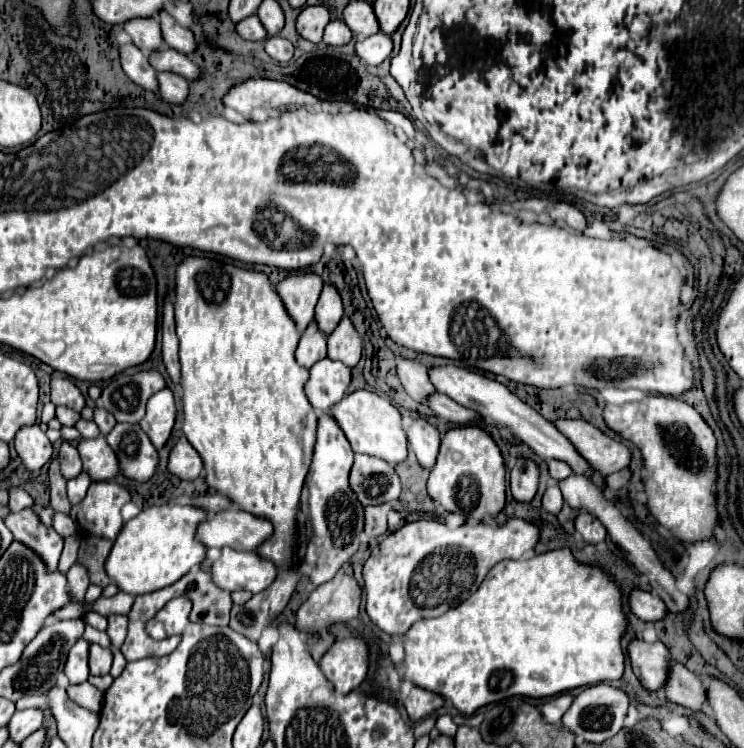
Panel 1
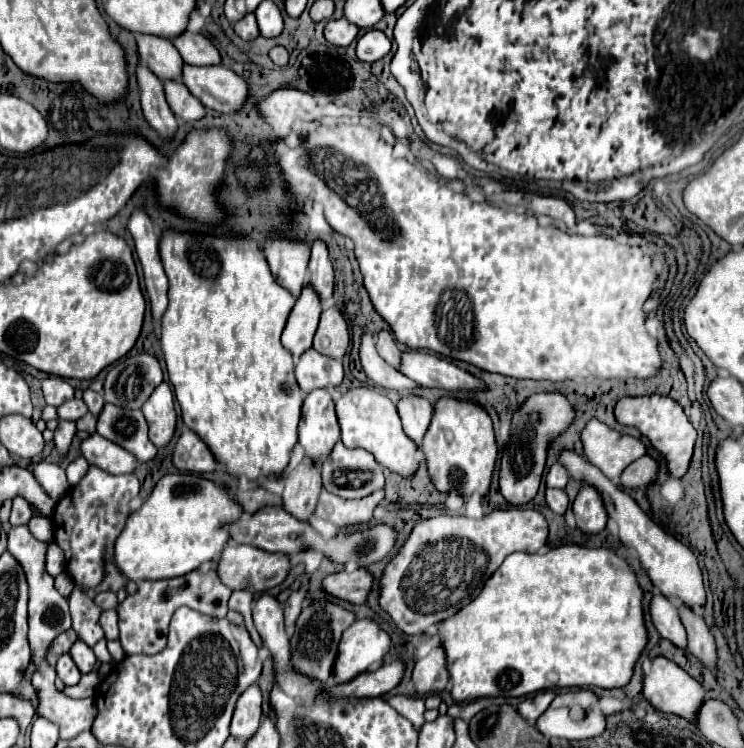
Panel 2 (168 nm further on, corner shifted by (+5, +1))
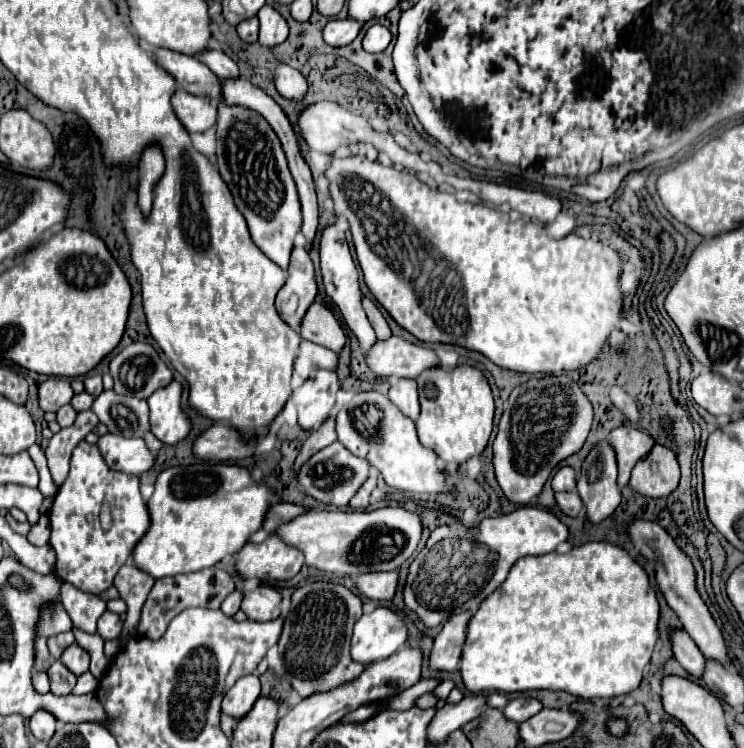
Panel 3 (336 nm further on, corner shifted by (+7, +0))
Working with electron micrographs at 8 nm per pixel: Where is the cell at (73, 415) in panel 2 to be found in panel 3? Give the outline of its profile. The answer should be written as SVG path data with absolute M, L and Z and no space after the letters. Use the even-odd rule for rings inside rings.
M81 392L81 394L75 394L75 396L73 396L71 404L73 404L73 408L75 408L77 412L81 412L81 410L91 408L93 400L95 400L95 396L91 396L91 394L87 394L87 392Z

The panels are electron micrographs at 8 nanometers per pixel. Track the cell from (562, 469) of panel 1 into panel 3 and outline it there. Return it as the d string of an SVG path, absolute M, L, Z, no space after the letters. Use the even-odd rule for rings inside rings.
M565 466L561 468L555 476L553 476L553 482L551 482L553 490L555 492L573 492L575 486L577 486L577 478L575 478L575 470Z

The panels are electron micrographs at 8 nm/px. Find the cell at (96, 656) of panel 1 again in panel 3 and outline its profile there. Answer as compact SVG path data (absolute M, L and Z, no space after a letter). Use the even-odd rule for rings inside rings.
M71 644L59 658L75 676L81 676L89 670L89 654L77 646L77 644Z

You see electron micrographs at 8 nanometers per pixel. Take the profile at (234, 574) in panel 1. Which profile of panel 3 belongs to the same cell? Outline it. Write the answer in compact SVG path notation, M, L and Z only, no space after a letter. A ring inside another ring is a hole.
M269 534L261 544L247 542L247 546L239 552L237 572L243 578L289 580L303 564L305 556L299 548L287 544L277 534Z

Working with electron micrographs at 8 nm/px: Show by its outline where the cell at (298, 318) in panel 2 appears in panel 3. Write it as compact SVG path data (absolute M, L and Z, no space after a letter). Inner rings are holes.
M295 246L291 252L291 260L289 260L287 280L281 286L277 294L277 302L275 302L281 318L285 318L289 326L299 328L301 318L311 306L315 294L317 294L317 282L315 282L313 262L307 250Z

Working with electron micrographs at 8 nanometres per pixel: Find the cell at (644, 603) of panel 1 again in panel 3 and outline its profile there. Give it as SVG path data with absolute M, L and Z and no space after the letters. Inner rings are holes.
M675 630L671 634L671 642L673 642L673 654L675 660L693 676L701 678L705 672L705 658L699 652L699 648L693 644L693 640L689 638L689 634L685 630Z

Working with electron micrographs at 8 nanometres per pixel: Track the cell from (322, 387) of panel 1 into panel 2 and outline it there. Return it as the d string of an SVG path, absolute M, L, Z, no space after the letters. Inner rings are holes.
M309 349L303 353L303 357L299 357L295 365L295 377L303 393L337 387L343 381L343 365L337 359L323 357L319 351Z

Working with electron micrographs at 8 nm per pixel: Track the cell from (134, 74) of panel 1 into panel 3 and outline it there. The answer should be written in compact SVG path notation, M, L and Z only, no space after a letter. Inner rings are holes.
M149 146L143 152L143 158L139 164L139 180L137 180L139 208L143 210L143 214L147 214L151 208L153 184L155 184L157 176L161 176L161 174L163 174L163 154L155 146Z

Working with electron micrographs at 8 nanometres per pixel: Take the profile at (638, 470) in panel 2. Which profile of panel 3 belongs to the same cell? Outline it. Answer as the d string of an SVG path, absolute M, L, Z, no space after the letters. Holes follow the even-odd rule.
M655 444L647 456L643 456L631 474L629 486L649 498L665 498L679 486L679 462L671 448Z

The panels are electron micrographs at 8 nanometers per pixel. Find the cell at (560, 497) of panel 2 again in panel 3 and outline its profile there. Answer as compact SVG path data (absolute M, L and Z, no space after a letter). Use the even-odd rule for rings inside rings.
M561 492L561 494L555 494L557 498L557 506L569 514L569 516L579 516L581 510L583 510L583 502L579 498L577 492Z

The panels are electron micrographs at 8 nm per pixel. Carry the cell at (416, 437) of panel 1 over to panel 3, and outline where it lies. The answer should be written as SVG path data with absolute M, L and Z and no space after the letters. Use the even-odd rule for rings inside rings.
M399 378L389 388L389 400L405 412L409 418L417 418L419 414L419 396L417 396L417 384L411 378Z

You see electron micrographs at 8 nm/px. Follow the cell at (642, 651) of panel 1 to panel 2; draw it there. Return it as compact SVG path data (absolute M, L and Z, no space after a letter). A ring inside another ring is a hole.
M657 655L651 663L651 673L643 675L643 697L663 713L675 713L689 721L695 719L695 709L705 699L705 691L677 663Z

